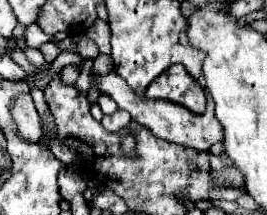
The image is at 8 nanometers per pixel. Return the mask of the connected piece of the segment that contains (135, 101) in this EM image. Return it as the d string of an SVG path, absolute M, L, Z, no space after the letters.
M109 72L107 76L99 78L97 86L99 86L101 94L111 96L117 102L119 108L127 110L133 120L147 126L157 138L163 138L167 142L181 144L181 146L187 146L187 148L193 148L193 150L209 150L215 142L223 140L223 126L217 122L217 118L213 114L211 98L207 100L207 110L203 114L195 114L195 112L187 110L185 106L175 104L171 100L149 100L147 96L137 96L127 86L127 82L123 82L123 78L119 78L115 72Z

